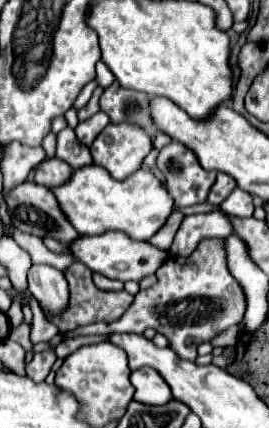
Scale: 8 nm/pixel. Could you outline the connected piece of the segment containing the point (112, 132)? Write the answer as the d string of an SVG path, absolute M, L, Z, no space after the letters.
M111 122L91 144L91 154L95 164L107 168L115 180L123 180L141 168L151 148L151 138L141 126Z

